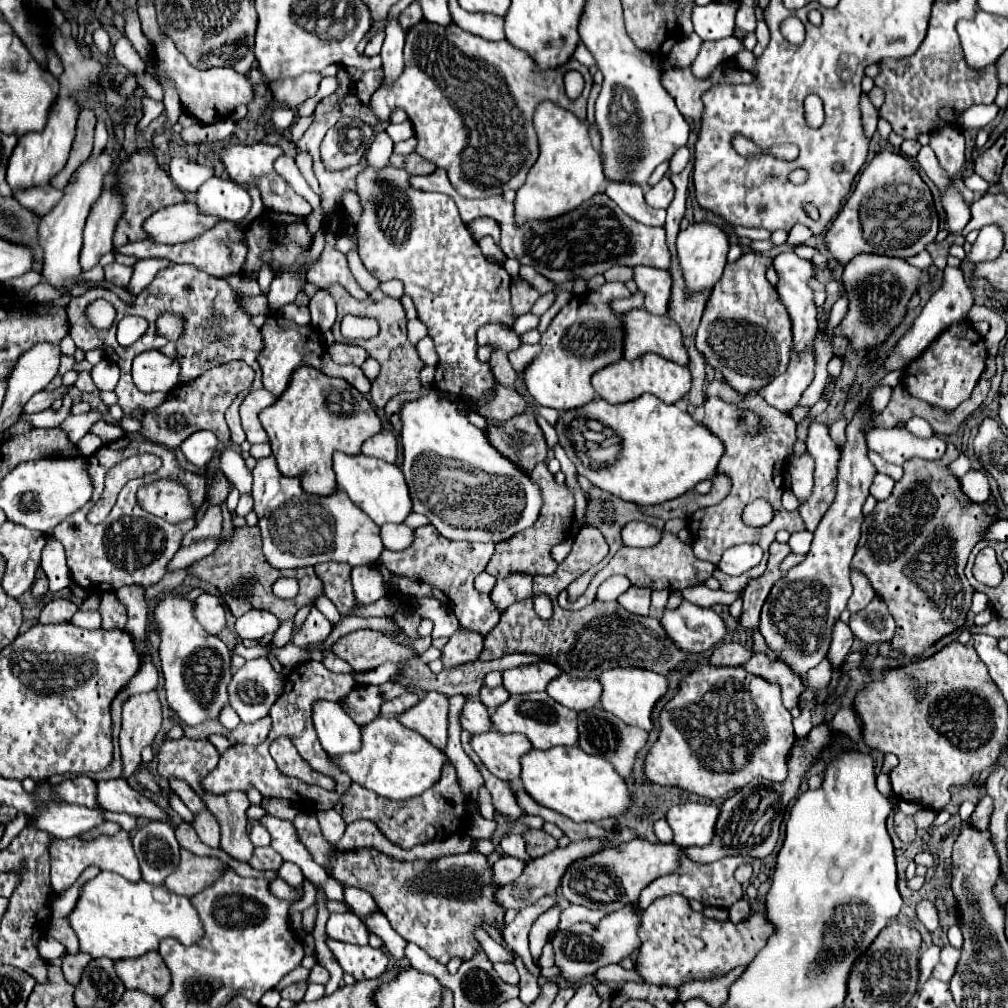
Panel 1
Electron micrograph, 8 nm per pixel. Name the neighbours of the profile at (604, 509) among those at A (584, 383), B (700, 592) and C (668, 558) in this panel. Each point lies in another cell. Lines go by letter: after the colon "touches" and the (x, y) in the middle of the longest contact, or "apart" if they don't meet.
A: apart
B: apart
C: touches (612, 557)

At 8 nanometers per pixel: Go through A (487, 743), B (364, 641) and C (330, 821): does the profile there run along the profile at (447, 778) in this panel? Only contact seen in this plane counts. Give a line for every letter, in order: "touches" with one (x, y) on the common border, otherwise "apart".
A: apart
B: apart
C: touches (340, 815)

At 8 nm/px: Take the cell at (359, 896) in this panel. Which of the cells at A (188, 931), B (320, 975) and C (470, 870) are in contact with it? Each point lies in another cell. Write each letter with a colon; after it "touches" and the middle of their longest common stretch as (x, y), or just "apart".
A: apart
B: apart
C: touches (367, 892)

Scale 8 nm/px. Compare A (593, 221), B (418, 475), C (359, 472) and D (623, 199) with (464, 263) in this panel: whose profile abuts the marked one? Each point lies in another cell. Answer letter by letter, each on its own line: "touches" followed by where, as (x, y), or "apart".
A: touches (442, 193)
B: touches (445, 392)
C: apart
D: apart

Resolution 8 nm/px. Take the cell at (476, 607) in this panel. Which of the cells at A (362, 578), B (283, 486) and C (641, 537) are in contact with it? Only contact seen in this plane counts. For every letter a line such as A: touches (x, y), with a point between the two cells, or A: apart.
A: touches (381, 576)
B: touches (378, 558)
C: apart

